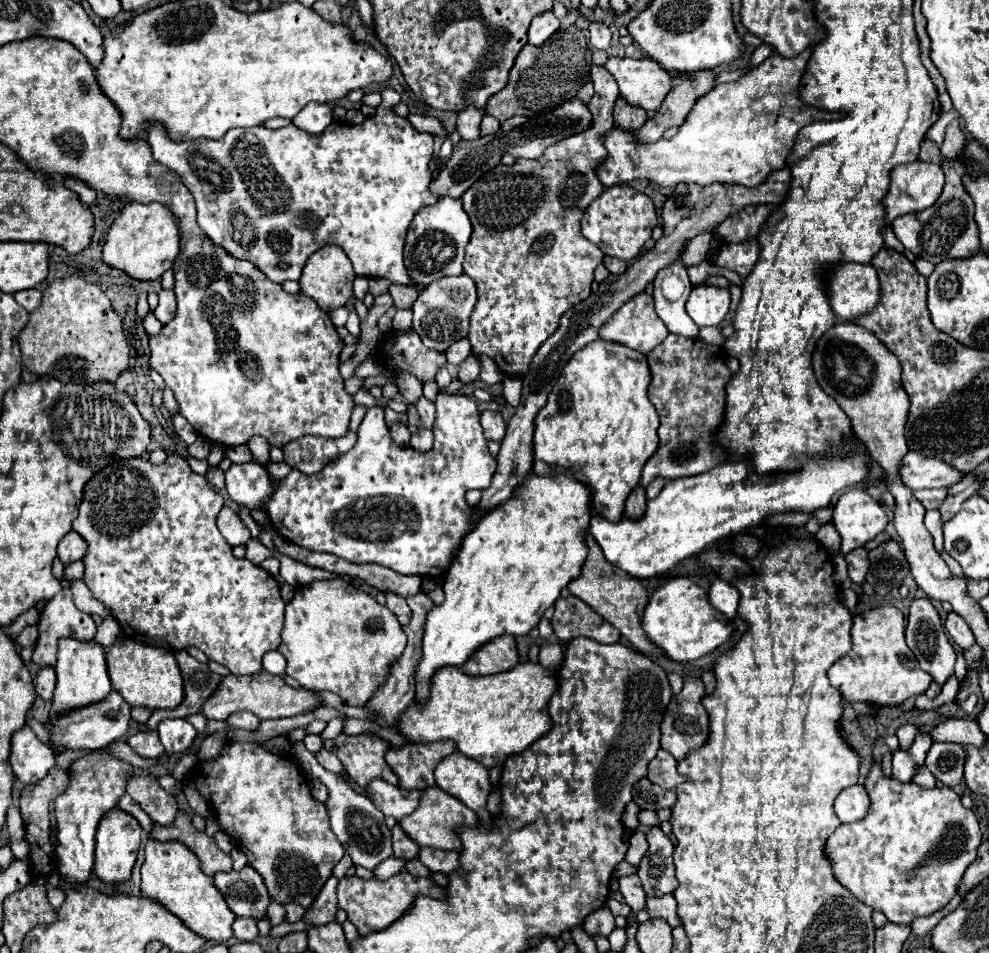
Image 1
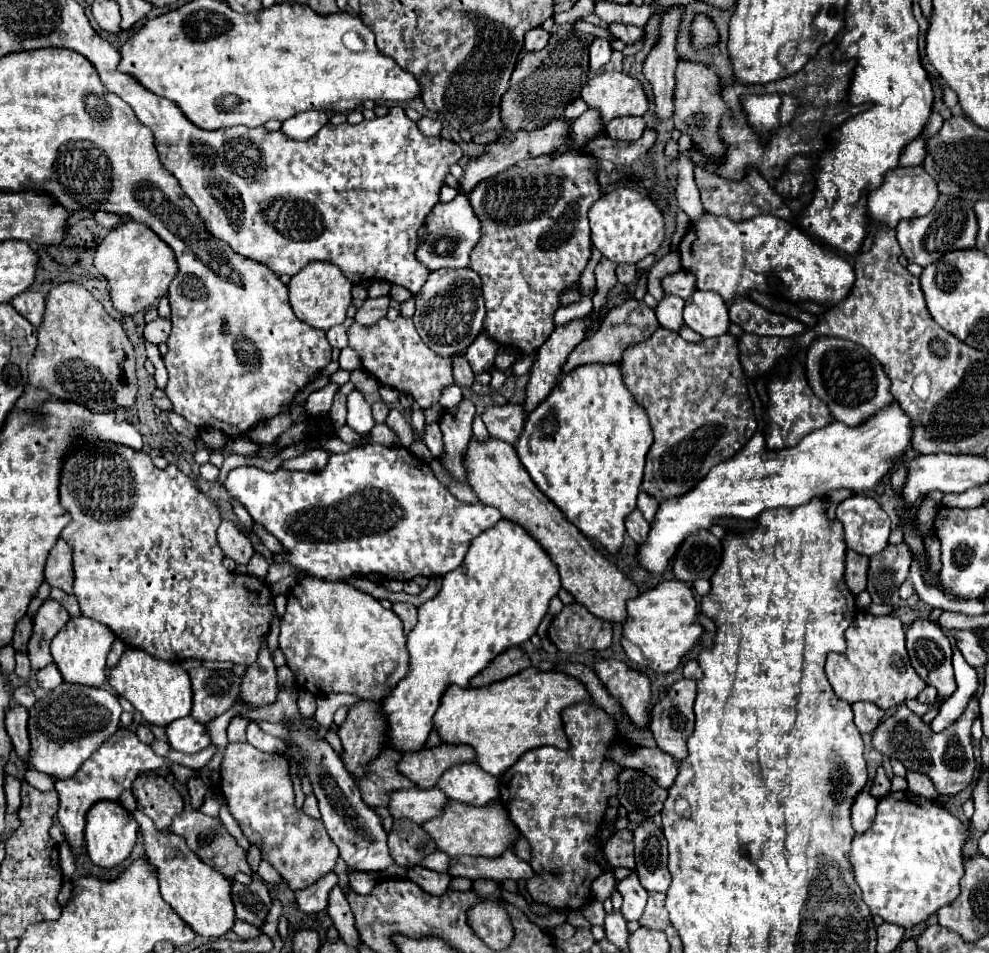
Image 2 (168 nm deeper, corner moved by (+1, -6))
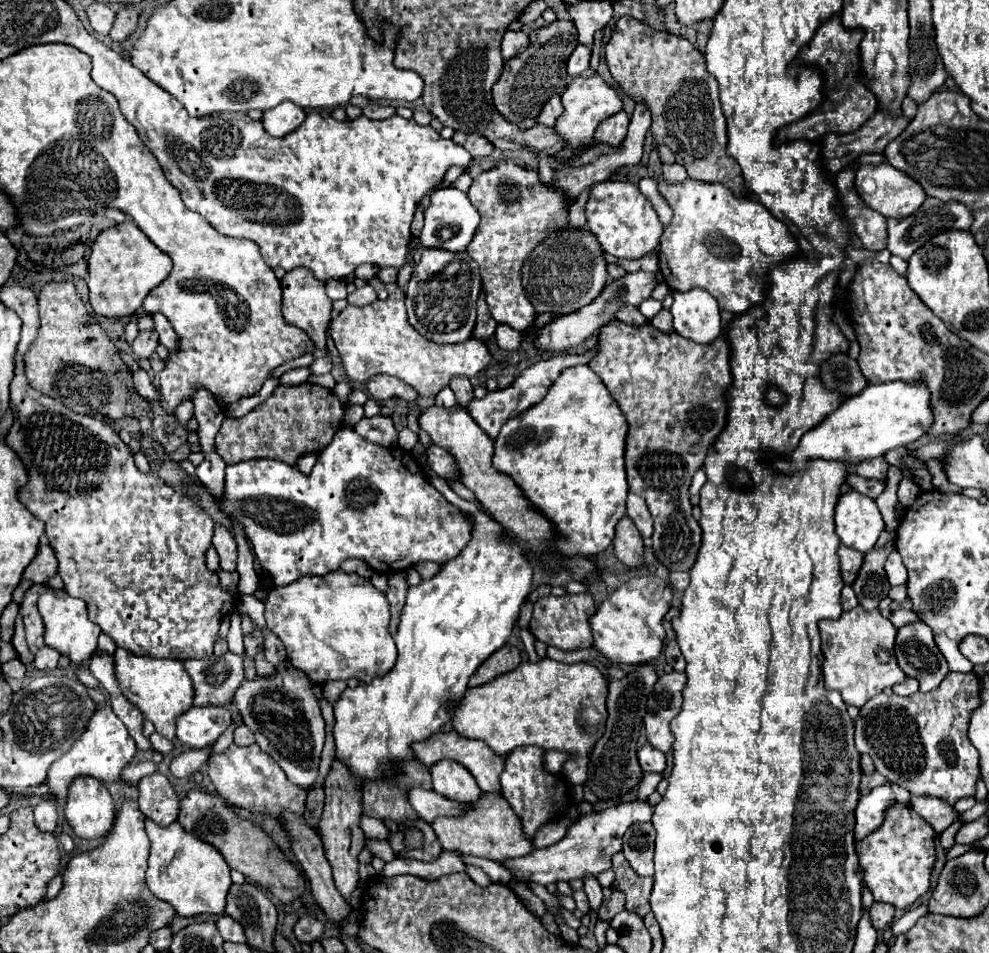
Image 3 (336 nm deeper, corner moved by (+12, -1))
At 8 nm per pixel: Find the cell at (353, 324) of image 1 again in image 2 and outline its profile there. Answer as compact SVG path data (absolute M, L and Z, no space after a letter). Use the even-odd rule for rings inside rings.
M350 346L340 352L338 362L340 362L340 368L344 368L344 370L356 370L356 368L362 366L362 364L360 364L360 356L358 356Z

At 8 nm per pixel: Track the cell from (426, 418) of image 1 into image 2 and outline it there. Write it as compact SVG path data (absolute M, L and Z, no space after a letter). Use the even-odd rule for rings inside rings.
M436 422L426 424L426 428L424 428L424 444L428 446L428 450L434 456L438 456L442 452L442 432L440 432Z

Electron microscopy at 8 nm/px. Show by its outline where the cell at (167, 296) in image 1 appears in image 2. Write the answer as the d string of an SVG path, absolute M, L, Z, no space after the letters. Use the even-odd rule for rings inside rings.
M156 318L154 322L146 324L144 328L144 338L152 344L160 344L160 342L166 342L168 336L170 336L170 318Z

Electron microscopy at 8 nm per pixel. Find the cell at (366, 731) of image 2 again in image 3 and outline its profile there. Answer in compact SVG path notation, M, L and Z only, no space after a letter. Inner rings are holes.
M333 761L331 771L325 781L325 807L323 807L323 815L317 823L317 827L319 827L319 837L323 841L325 857L333 869L333 883L337 887L337 891L341 893L341 897L347 897L347 899L351 897L351 893L357 887L357 881L359 881L357 855L365 847L365 835L359 827L361 815L363 815L361 793L357 789L357 781L355 781L353 773L349 773L349 769L345 765L341 765L339 761Z

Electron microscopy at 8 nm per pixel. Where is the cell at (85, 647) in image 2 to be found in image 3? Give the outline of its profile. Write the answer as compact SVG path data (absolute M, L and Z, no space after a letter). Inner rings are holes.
M45 587L45 591L39 597L39 613L43 615L43 623L45 623L45 643L47 645L55 647L59 653L67 653L73 663L83 663L91 659L93 649L97 647L97 637L101 629L89 621L85 601L69 597L63 589Z

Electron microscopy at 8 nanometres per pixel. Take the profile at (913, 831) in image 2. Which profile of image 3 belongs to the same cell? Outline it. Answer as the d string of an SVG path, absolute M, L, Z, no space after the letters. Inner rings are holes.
M891 805L883 825L863 841L857 841L855 849L863 869L863 881L871 889L875 901L891 903L897 909L909 909L925 891L929 891L935 861L933 829L907 805Z

